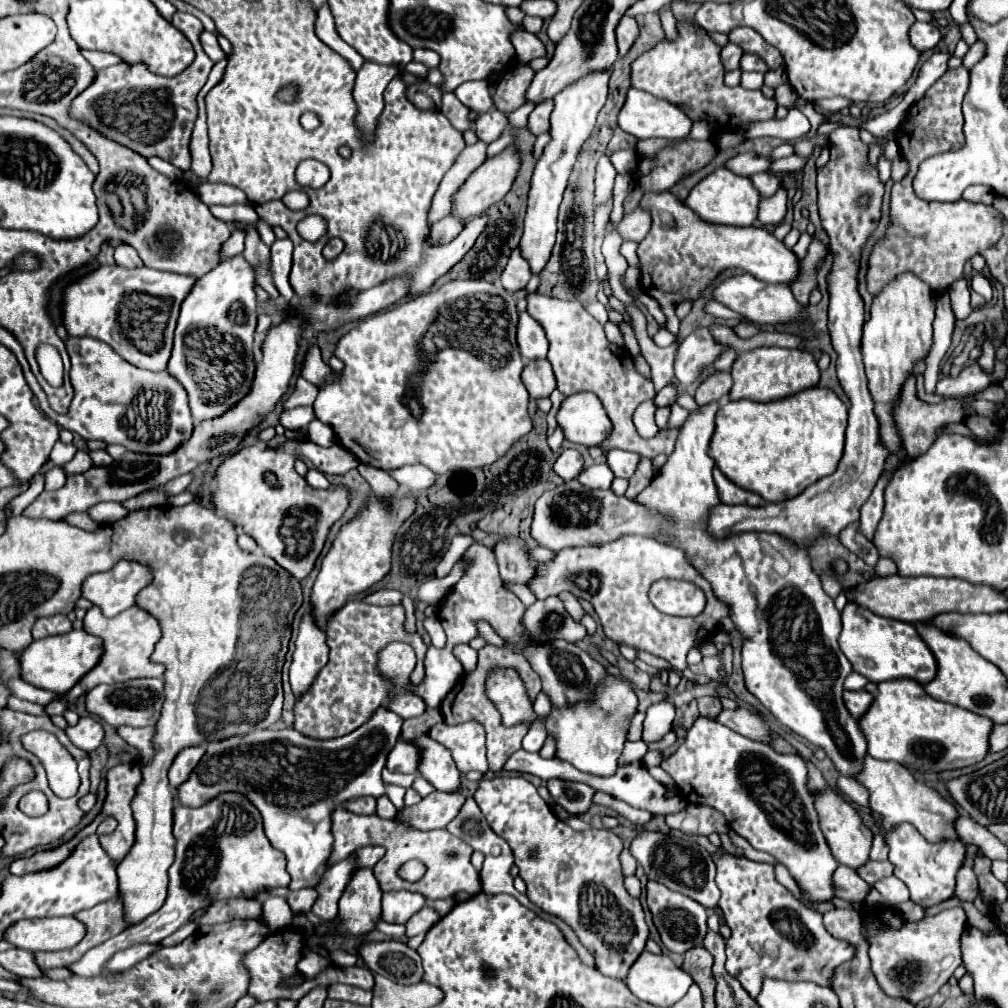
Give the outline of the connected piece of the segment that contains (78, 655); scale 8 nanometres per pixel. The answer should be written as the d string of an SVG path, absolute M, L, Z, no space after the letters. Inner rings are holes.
M71 630L59 636L47 636L31 642L23 654L19 654L19 676L21 680L51 690L55 694L69 692L101 658L101 640L87 634L85 630Z

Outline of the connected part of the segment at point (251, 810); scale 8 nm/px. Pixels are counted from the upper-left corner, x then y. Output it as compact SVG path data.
M221 792L199 808L175 806L173 836L177 840L175 862L169 868L169 896L165 904L143 922L129 926L125 932L87 950L81 960L69 966L75 976L99 976L115 952L133 944L161 942L165 936L181 928L191 912L207 906L209 902L231 896L261 896L265 888L289 886L291 882L291 876L285 870L285 854L271 846L265 836L259 810L241 792Z

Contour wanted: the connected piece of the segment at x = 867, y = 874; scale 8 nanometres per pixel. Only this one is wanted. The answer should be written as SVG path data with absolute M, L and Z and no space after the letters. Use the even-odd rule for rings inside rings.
M887 860L887 862L869 862L869 864L865 864L863 868L859 868L857 874L859 874L869 886L873 886L875 882L879 882L879 880L883 880L883 878L887 878L887 876L893 874L893 864L891 864L889 860Z

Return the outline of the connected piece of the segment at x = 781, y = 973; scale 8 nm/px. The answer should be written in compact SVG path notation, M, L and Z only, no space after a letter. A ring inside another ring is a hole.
M719 850L713 854L713 862L717 866L717 888L721 890L719 908L725 914L727 926L731 928L731 938L727 940L727 972L741 982L741 986L749 992L751 998L757 998L763 986L765 978L773 980L785 980L785 982L815 982L819 986L833 988L833 976L835 968L843 962L849 962L855 958L855 948L845 942L833 938L825 926L823 926L823 914L805 906L801 900L797 900L785 886L781 886L775 880L775 872L771 864L753 862L745 856L733 856L727 850Z

